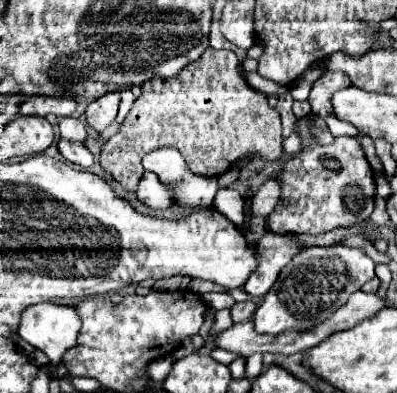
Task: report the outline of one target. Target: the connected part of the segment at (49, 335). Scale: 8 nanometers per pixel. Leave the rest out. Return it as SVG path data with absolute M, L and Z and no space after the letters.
M37 303L33 307L27 307L21 315L21 325L19 325L19 337L31 343L35 349L43 351L53 365L59 365L65 351L75 347L77 335L81 331L81 321L79 315L73 307L65 305L55 305L55 303Z

